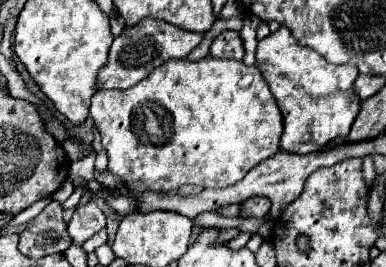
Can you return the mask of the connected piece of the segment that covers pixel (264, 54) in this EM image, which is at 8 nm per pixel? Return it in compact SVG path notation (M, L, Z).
M280 26L262 38L256 48L256 66L270 86L276 104L284 116L284 134L280 148L294 154L318 152L336 138L346 138L360 110L360 100L352 90L358 70L350 64L330 64L318 52L302 48L292 30Z

